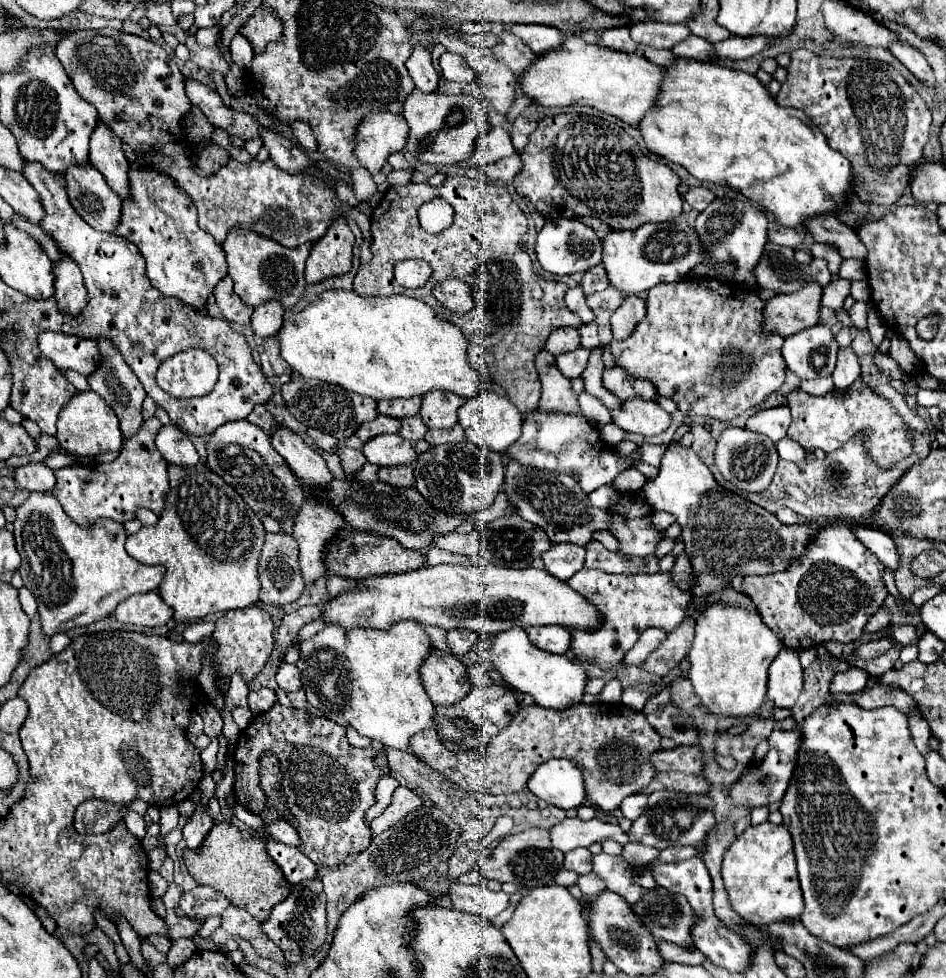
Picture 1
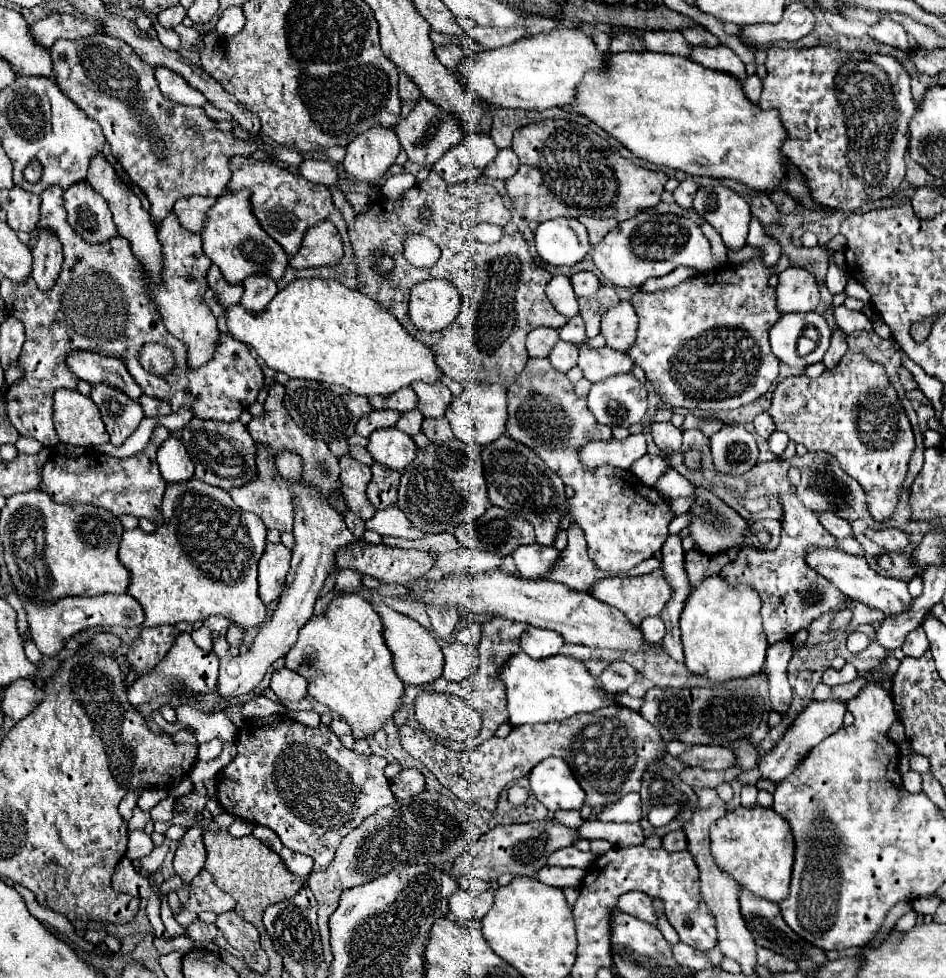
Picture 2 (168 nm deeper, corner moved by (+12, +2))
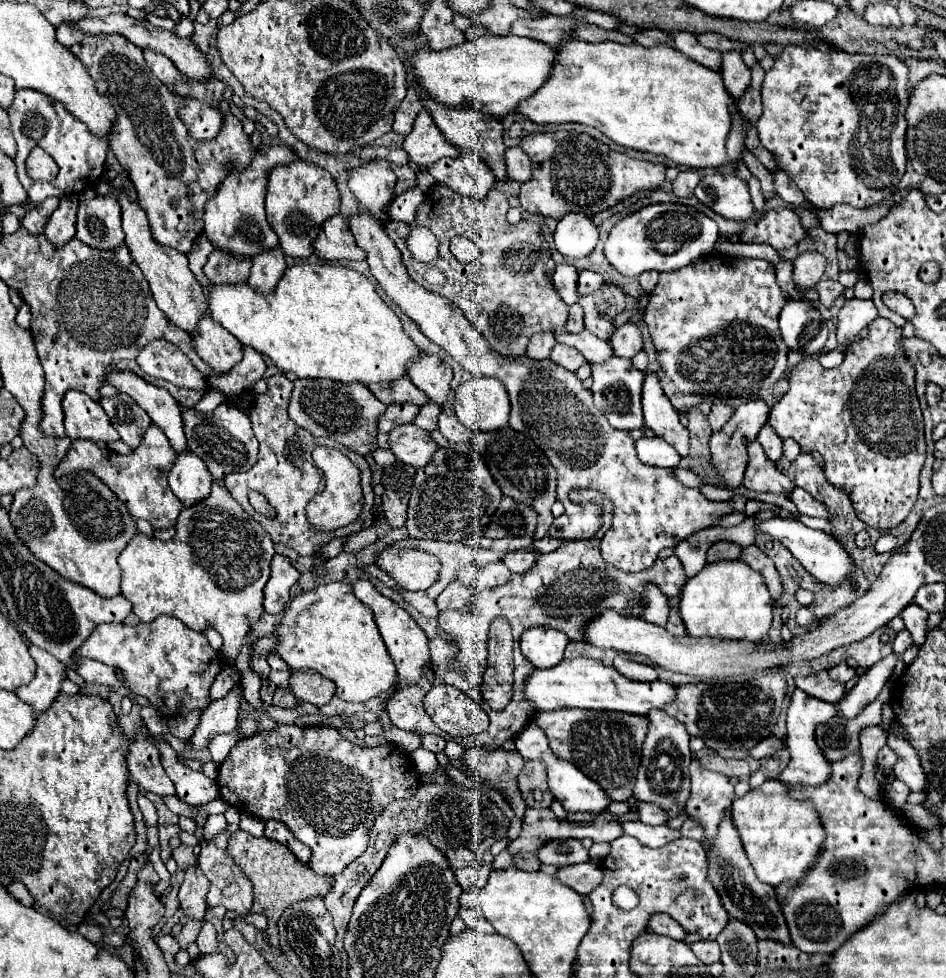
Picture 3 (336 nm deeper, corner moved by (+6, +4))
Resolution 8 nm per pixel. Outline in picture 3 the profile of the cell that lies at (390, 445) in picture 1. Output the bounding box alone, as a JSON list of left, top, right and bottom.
[388,424,438,468]

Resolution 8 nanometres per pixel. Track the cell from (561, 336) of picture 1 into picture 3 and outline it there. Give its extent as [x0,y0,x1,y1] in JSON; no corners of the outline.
[526,332,556,360]

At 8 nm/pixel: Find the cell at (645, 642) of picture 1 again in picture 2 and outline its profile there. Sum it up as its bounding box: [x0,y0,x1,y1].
[640,616,666,644]

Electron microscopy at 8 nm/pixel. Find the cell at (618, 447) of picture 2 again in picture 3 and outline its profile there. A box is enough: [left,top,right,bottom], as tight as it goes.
[636,438,680,468]

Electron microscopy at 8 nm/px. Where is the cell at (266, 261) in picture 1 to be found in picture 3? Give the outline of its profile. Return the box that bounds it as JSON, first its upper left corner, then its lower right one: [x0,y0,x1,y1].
[204,146,298,260]

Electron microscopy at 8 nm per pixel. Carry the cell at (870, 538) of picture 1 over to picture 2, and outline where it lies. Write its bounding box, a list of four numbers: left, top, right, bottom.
[816,512,852,540]

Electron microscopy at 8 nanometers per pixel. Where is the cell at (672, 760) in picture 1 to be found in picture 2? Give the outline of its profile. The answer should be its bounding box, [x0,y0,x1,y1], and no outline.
[680,746,736,770]

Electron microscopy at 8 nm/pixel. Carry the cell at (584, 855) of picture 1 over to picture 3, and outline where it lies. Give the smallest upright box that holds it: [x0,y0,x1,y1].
[536,840,590,866]

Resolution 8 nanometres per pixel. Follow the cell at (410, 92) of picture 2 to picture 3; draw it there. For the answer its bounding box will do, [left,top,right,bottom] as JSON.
[392,86,422,134]

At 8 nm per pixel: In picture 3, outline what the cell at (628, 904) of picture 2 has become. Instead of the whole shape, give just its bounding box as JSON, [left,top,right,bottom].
[648,912,686,940]

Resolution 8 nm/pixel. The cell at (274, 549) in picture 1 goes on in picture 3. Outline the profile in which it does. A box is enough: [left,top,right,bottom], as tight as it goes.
[264,554,300,612]

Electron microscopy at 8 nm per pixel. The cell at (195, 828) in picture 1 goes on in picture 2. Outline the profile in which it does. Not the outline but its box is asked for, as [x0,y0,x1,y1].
[174,826,206,884]

